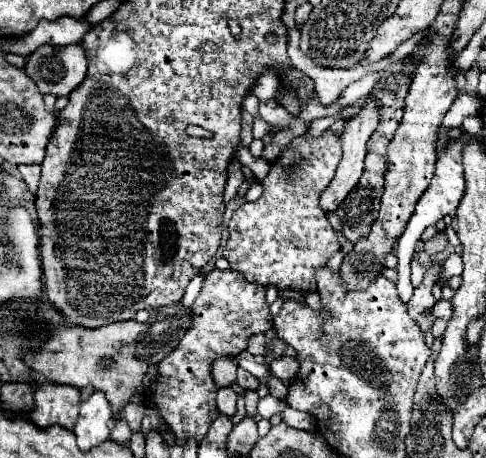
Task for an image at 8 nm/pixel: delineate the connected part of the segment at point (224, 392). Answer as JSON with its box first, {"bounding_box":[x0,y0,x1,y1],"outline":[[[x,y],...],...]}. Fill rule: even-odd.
{"bounding_box":[218,388,236,418],"outline":[[[232,388],[218,390],[218,410],[228,418],[236,414],[236,392]]]}

